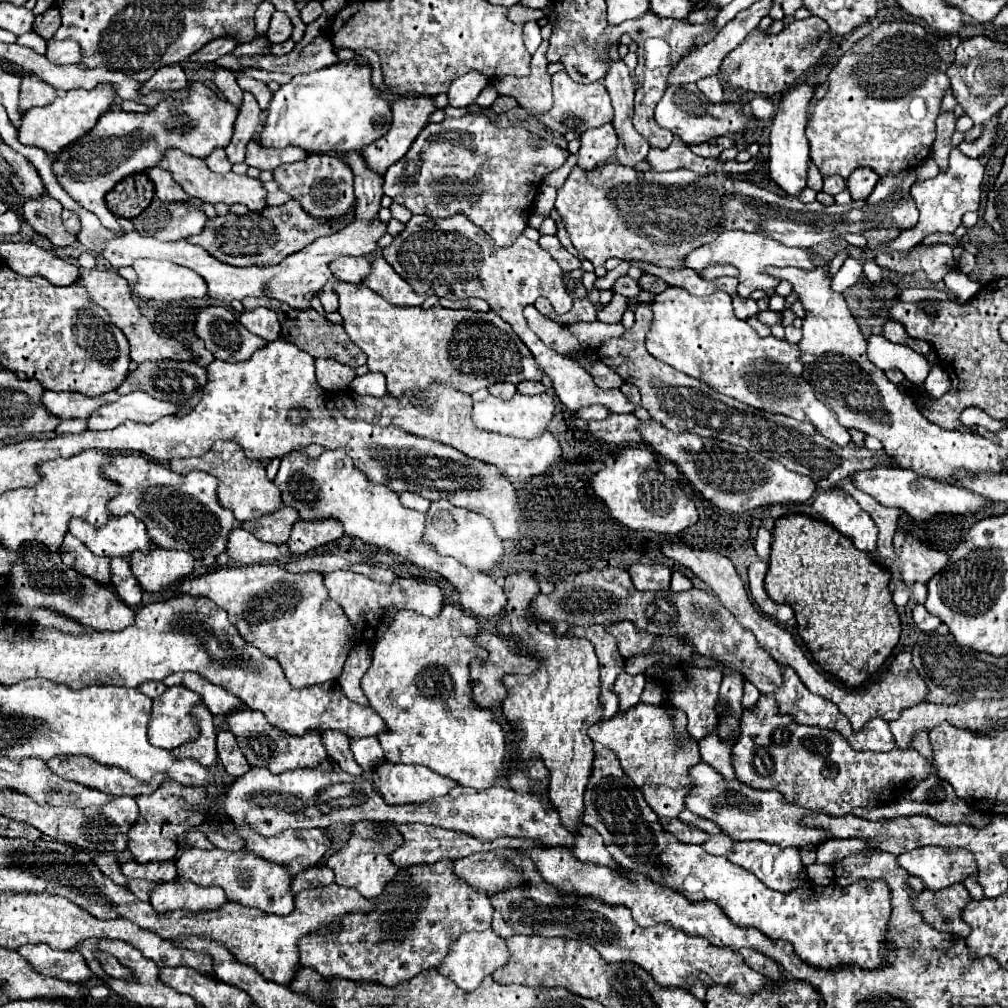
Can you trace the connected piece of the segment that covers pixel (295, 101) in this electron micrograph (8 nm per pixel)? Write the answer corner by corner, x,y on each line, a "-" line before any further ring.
340,61
336,65
292,77
290,83
282,85
274,91
272,101
266,109
266,121
262,123
262,131
258,133
256,141
262,147
288,147
298,145
306,153
348,153
348,151
362,151
372,141
380,139
392,123
390,105
376,93
370,81
370,65
360,61

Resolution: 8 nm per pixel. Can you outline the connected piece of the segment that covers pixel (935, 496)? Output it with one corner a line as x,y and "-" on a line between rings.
888,465
858,471
852,475
852,479
858,489
876,497
882,505
898,507
898,509
906,511
908,515
912,515
916,521
930,519
932,515
938,515
938,513
952,513
952,515
976,513
976,511
986,509
992,503
992,501
984,499
982,495
976,495
964,487
944,487
944,483
936,483
934,479
924,479
922,475
916,475
914,471
894,469

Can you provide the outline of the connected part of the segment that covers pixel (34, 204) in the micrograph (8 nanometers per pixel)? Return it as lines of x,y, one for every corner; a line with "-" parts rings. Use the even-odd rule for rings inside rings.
44,195
40,199
28,199
22,209
22,219
40,235
44,235
52,245
64,247
72,245
76,241
74,235
68,235
60,223
62,205
50,197

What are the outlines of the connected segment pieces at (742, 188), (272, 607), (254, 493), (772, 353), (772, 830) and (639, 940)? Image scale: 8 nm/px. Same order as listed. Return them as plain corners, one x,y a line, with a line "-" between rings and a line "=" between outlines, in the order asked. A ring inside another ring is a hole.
604,163
590,171
582,167
574,167
566,177
564,185
558,187
556,211
562,219
562,225
574,245
574,249
586,257
592,265
604,265
610,257
620,257
624,261
648,261
660,267
682,269
686,257
700,245
716,239
720,231
726,229
746,229
760,231
766,237
772,237
786,247
814,247
822,241
832,241
844,237
848,233
864,235
870,229
890,229
894,227
898,233
904,233
918,223
918,207
910,195
910,187
914,185
914,171
900,171
900,175
880,177
872,195
864,201
852,201
850,205
822,205
802,203
798,197
780,197
768,189
762,189
748,181
732,179
724,173
708,173
696,175
688,169
676,171
636,171
632,167
622,167
618,163
=
276,563
240,565
240,567
226,567
226,569
220,569
220,571
202,575
202,577
188,577
188,579
184,579
184,583
180,583
178,593
188,593
188,595
196,595
196,597
204,595
204,597
212,599
218,607
226,609
228,615
230,615
230,619
232,619
232,623
238,627
240,635
242,635
248,643
252,643
254,647
258,647
264,655
274,657
274,659
280,663
280,667
284,669
288,683
290,683
292,687
296,687
296,689
310,687
310,685
318,685
318,683
324,683
324,681
330,681
330,679
338,679
340,673
342,673
344,661
346,661
346,657
348,657
348,651
352,649
352,645
354,645
354,641
356,641
356,627
348,621
348,617
344,615
342,607
340,607
336,601
332,601
332,599
328,597
328,591
326,591
326,587
324,587
324,577
322,577
320,573
298,573
298,575
294,575
294,573
288,573
284,567
280,567
280,565
276,565
=
220,441
220,447
212,449
210,453
194,459
172,459
170,469
176,473
190,473
190,471
206,471
214,477
220,479
218,487
218,499
224,507
228,507
236,519
248,521
248,519
260,519
264,515
270,515
278,511
284,503
280,497
280,491
272,481
266,479
266,471
258,465
258,461
252,461
246,457
244,449
240,449
238,443
234,441
=
670,287
664,293
656,297
656,301
650,305
654,311
654,325
650,333
646,335
646,349
660,361
672,365
674,369
700,379
708,387
716,389
718,393
724,393
728,397
738,399
740,403
746,403
756,409
764,409
770,413
782,413
798,421
808,421
816,427
820,435
830,439
836,445
848,445
850,443
850,433
846,427
842,427
836,421
834,411
826,405
820,403
814,397
812,387
802,379
802,363
798,361
798,347
788,341
780,341
776,337
758,337
758,333
746,323
740,321
734,315
732,309
732,299
724,291
716,291
712,295
696,297
690,295
686,289
680,287
=
704,761
690,767
688,777
692,779
692,787
684,797
686,809
716,823
722,829
722,833
726,833
734,841
758,839
758,841
774,843
782,849
784,847
804,849
810,845
816,847
828,839
820,829
810,829
810,827
804,827
798,823
800,817
812,813
812,811
804,811
800,807
790,807
788,803
784,803
782,795
776,791
752,789
752,787
746,787
744,783
740,783
738,779
728,781
714,767
710,767
=
524,859
524,871
532,875
532,887
516,887
516,891
504,891
504,895
490,895
496,911
502,913
504,921
516,931
524,935
542,935
542,937
568,937
580,939
592,945
608,963
632,961
646,969
654,981
662,987
682,987
692,993
698,1001
706,999
706,991
712,985
726,985
730,991
740,993
744,997
752,997
754,993
772,987
764,975
750,969
744,959
736,951
724,951
720,947
712,947
706,939
688,935
672,925
654,925
654,927
638,927
632,919
628,907
624,905
604,905
594,899
580,899
572,895
556,895
552,887
544,887
544,883
536,883
536,871
528,859
-
696,973
706,973
712,979
712,985
702,981
688,983

